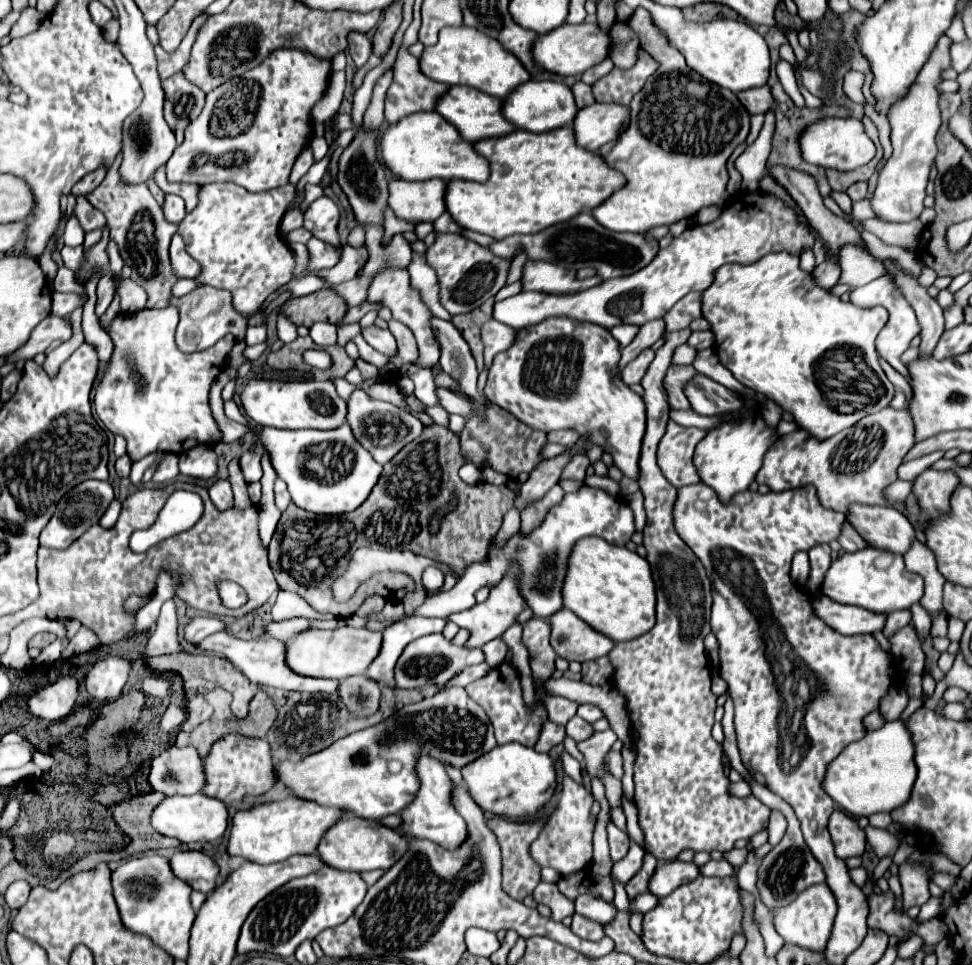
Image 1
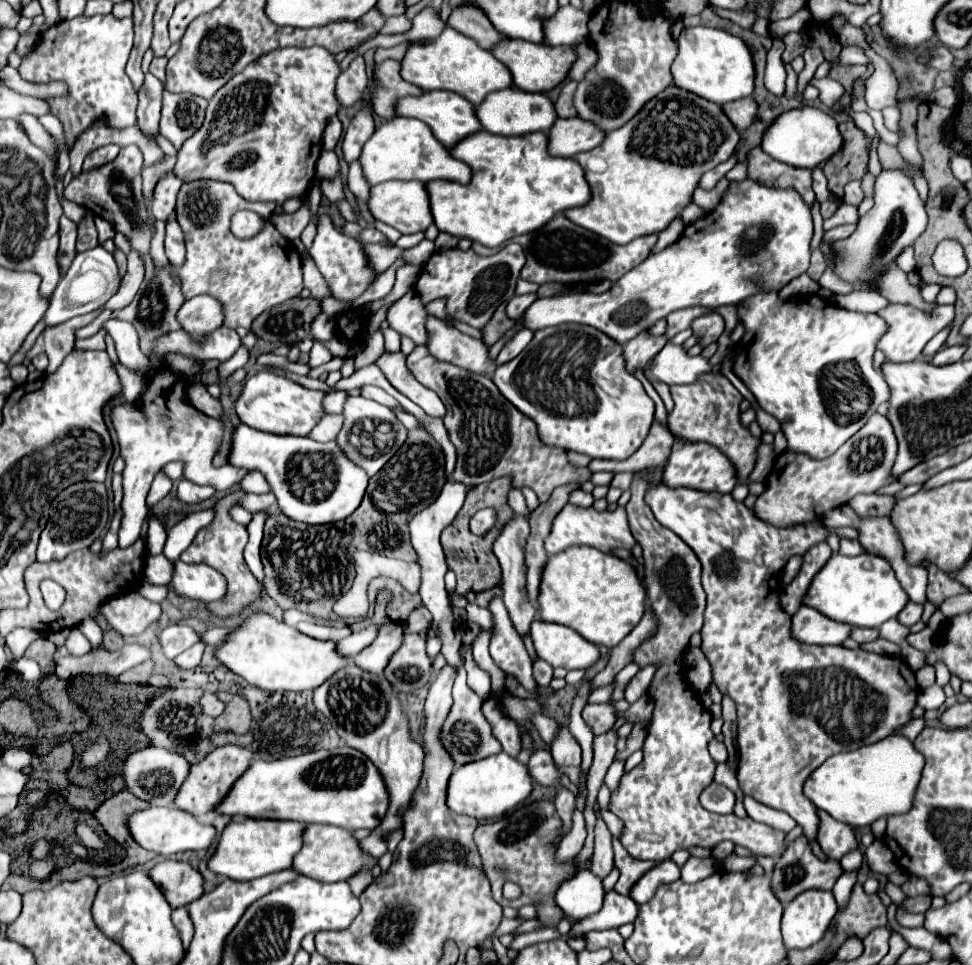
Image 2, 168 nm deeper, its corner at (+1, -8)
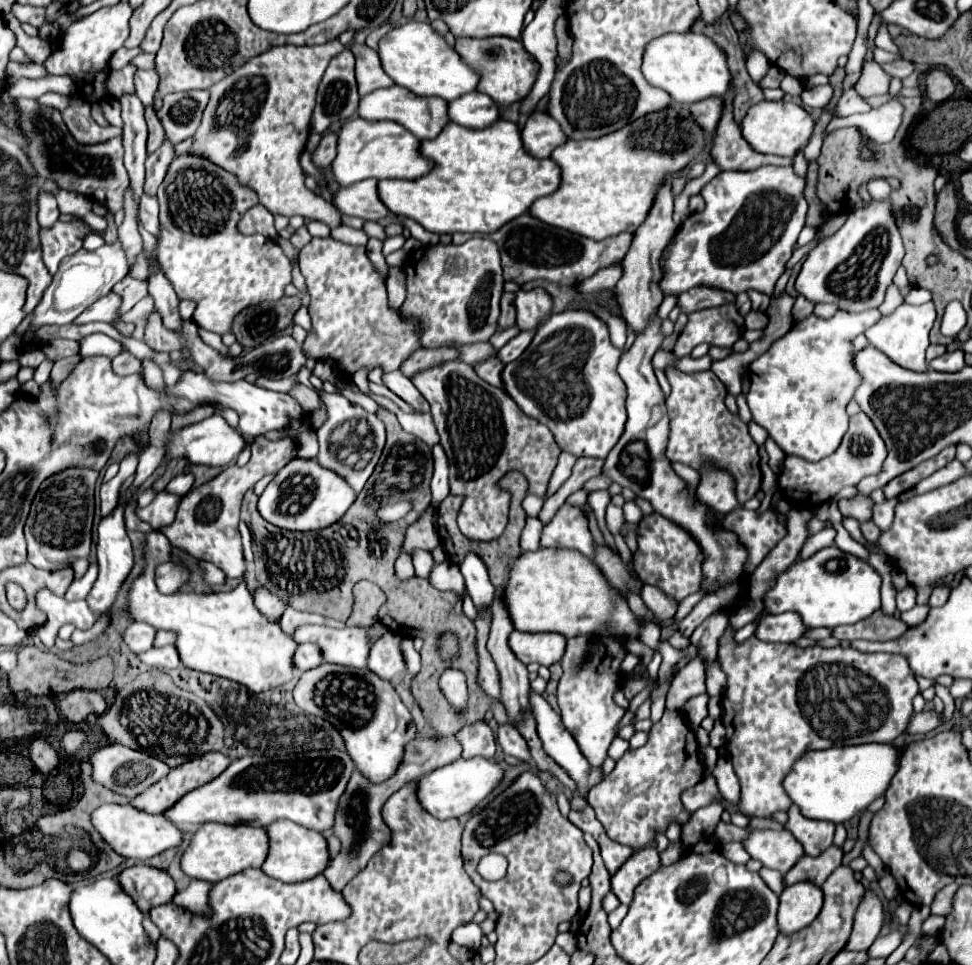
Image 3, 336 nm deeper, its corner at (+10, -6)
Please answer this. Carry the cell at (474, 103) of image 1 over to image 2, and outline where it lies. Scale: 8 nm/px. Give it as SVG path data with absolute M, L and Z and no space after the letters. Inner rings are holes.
M424 92L424 94L420 94L420 96L404 96L404 98L400 98L398 102L396 102L396 114L398 116L406 116L406 118L418 118L418 120L422 120L424 124L428 124L430 126L430 130L432 130L432 134L446 146L446 148L452 148L456 142L460 142L462 138L466 138L466 136L470 136L470 134L474 134L474 132L478 132L478 130L482 130L482 124L478 122L478 118L476 118L476 114L474 114L474 106L468 102L468 100L464 100L464 98L460 98L460 96L456 96L454 92Z

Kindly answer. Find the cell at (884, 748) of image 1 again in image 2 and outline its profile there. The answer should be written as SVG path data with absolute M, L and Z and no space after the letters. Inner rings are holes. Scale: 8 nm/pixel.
M888 736L870 746L830 756L804 782L804 794L826 810L834 820L862 828L874 820L892 814L904 814L912 808L912 800L922 776L924 756L904 736Z

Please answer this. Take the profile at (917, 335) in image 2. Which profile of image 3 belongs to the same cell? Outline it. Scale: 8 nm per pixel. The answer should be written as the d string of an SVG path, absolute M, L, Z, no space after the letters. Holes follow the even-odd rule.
M927 302L921 306L913 306L913 304L901 304L895 308L895 312L881 316L881 320L877 324L873 324L871 328L867 328L865 336L871 342L871 346L875 346L877 350L881 350L887 358L891 358L895 364L907 368L907 370L915 370L915 372L925 372L927 370L927 360L925 360L925 350L929 346L929 332L933 328L935 322L935 304Z

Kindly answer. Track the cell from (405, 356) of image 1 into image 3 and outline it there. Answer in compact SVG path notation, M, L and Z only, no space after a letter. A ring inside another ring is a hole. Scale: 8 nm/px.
M449 360L419 370L411 376L411 382L431 406L439 442L449 460L451 494L465 498L457 518L459 530L471 540L499 538L507 524L511 496L495 486L497 480L509 470L519 470L529 482L529 494L543 498L561 448L555 444L547 426L527 418L501 388L481 380L465 362Z

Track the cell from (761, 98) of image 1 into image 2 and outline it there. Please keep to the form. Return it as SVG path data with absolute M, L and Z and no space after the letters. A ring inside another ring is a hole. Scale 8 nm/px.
M752 96L728 102L722 108L724 108L724 114L728 116L728 120L732 120L732 124L734 124L734 128L738 132L744 132L748 128L748 124L752 124L752 120L756 116L756 102L754 102Z

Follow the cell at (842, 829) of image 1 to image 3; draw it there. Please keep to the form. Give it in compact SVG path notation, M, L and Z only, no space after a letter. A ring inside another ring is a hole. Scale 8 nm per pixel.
M791 806L789 820L785 828L803 844L805 854L819 856L833 844L835 836L835 824L833 822L817 822L811 818L805 818L797 806Z

